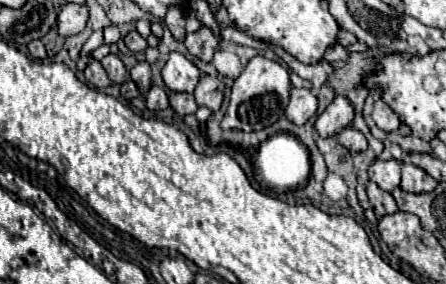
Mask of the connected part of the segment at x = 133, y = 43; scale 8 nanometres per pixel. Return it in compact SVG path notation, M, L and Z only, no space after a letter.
M128 32L128 34L124 36L124 44L126 44L128 50L132 50L132 52L142 52L142 50L148 48L146 40L144 40L138 32Z

